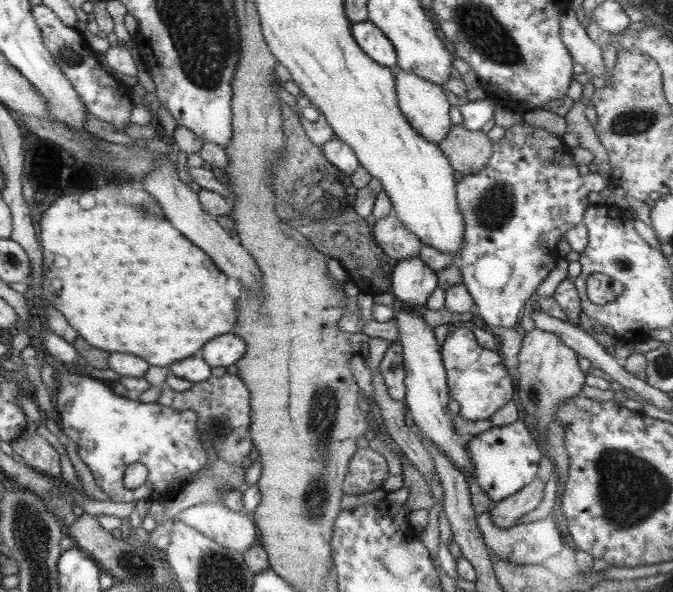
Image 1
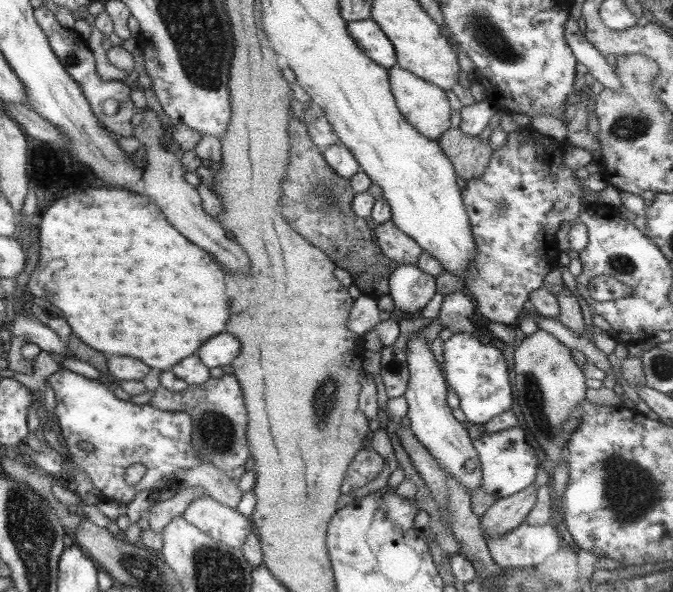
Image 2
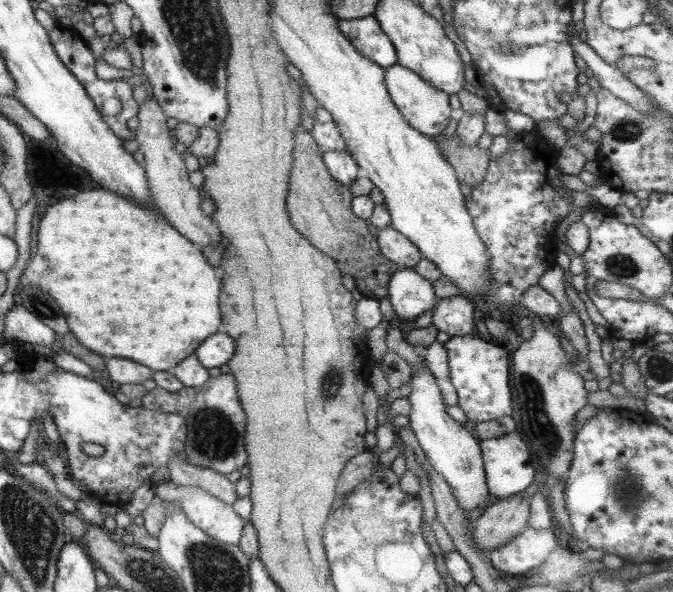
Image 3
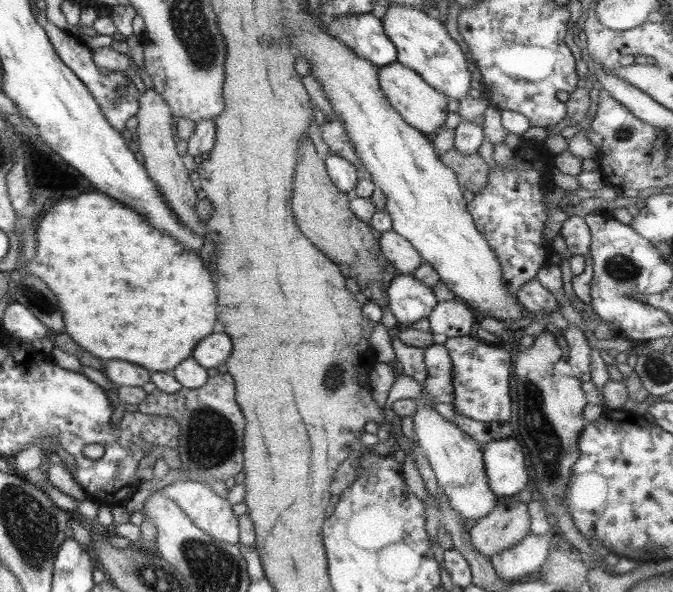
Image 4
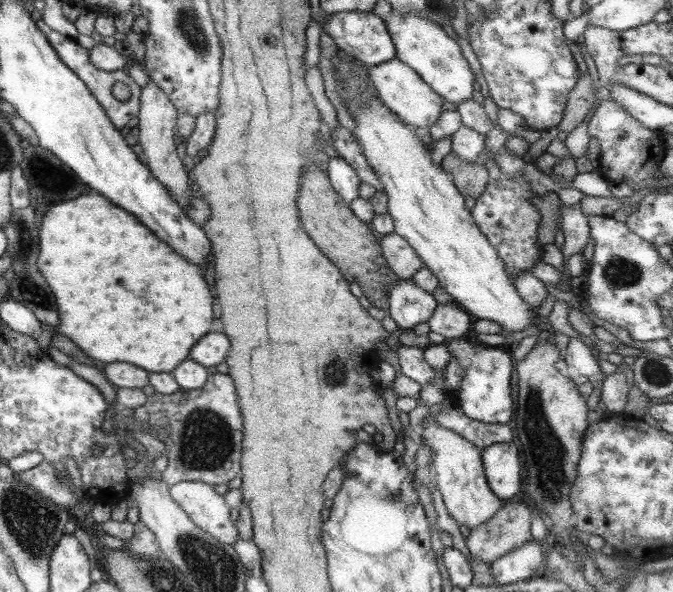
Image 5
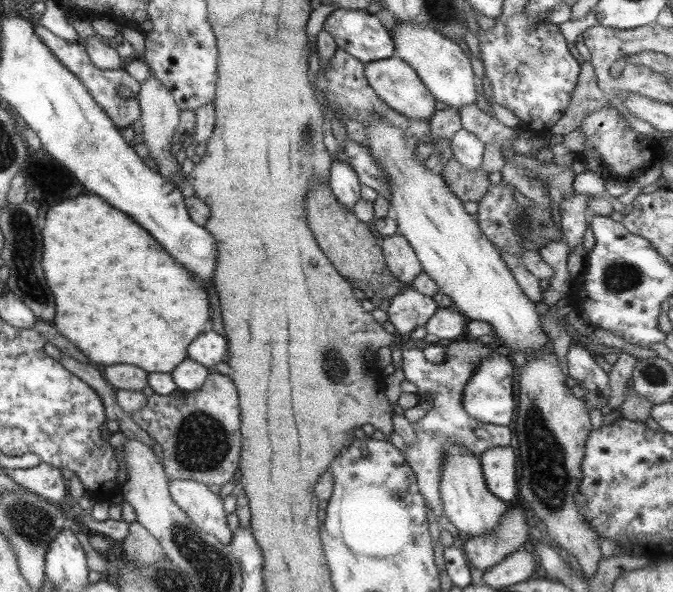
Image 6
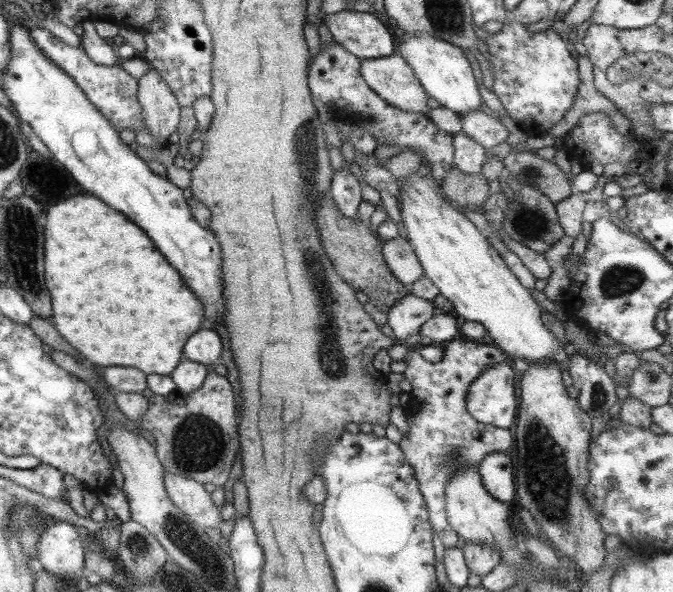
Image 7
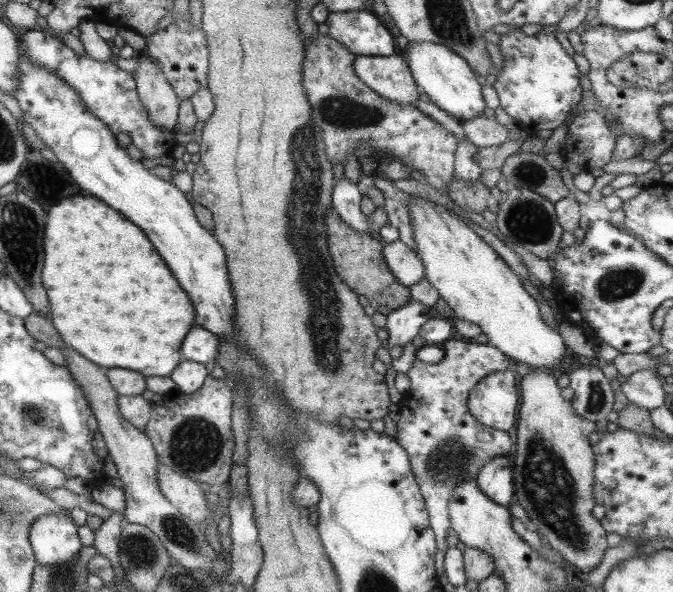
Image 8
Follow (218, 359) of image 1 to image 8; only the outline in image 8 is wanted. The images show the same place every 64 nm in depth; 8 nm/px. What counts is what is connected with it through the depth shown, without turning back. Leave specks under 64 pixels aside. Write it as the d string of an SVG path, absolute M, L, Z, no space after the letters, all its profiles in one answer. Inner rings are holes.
M191 326L181 342L181 356L185 360L204 365L214 360L218 338L212 337L203 328Z

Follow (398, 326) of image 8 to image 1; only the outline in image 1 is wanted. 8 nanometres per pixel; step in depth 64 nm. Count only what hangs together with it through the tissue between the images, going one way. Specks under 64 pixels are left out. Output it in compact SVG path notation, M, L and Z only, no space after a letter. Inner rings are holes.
M416 255L411 259L395 262L391 274L391 294L404 308L425 305L427 298L437 288L437 277L423 265Z

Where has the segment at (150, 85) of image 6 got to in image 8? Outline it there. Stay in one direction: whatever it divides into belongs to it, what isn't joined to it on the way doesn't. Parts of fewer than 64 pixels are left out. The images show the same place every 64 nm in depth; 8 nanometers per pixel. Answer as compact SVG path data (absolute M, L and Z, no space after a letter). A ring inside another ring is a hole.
M143 53L134 56L137 68L132 77L139 100L158 129L172 132L180 100L155 62L151 62Z

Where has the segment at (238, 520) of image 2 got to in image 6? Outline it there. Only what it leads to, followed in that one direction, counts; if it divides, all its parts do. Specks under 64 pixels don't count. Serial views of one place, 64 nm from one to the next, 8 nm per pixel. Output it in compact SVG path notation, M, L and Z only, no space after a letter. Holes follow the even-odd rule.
M169 479L168 493L195 526L221 544L229 544L234 532L225 523L226 512L222 501L207 489L207 485L189 479Z

